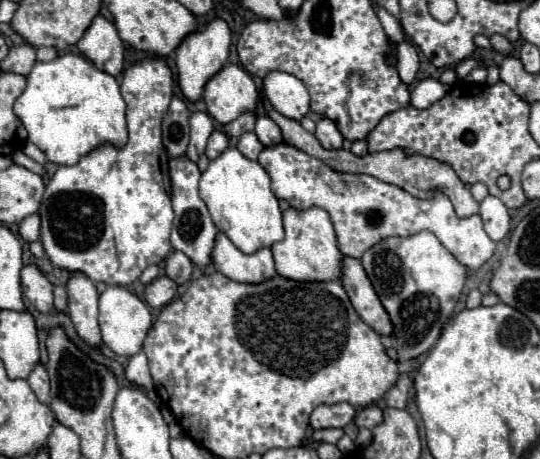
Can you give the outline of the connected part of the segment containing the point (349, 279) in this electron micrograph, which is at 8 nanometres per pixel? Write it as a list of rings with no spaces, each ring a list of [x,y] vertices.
[[[343,257],[341,271],[341,283],[345,285],[345,291],[349,293],[349,299],[357,309],[357,315],[379,335],[391,335],[393,327],[389,315],[385,313],[375,289],[371,287],[371,281],[363,271],[361,261],[353,257]]]

